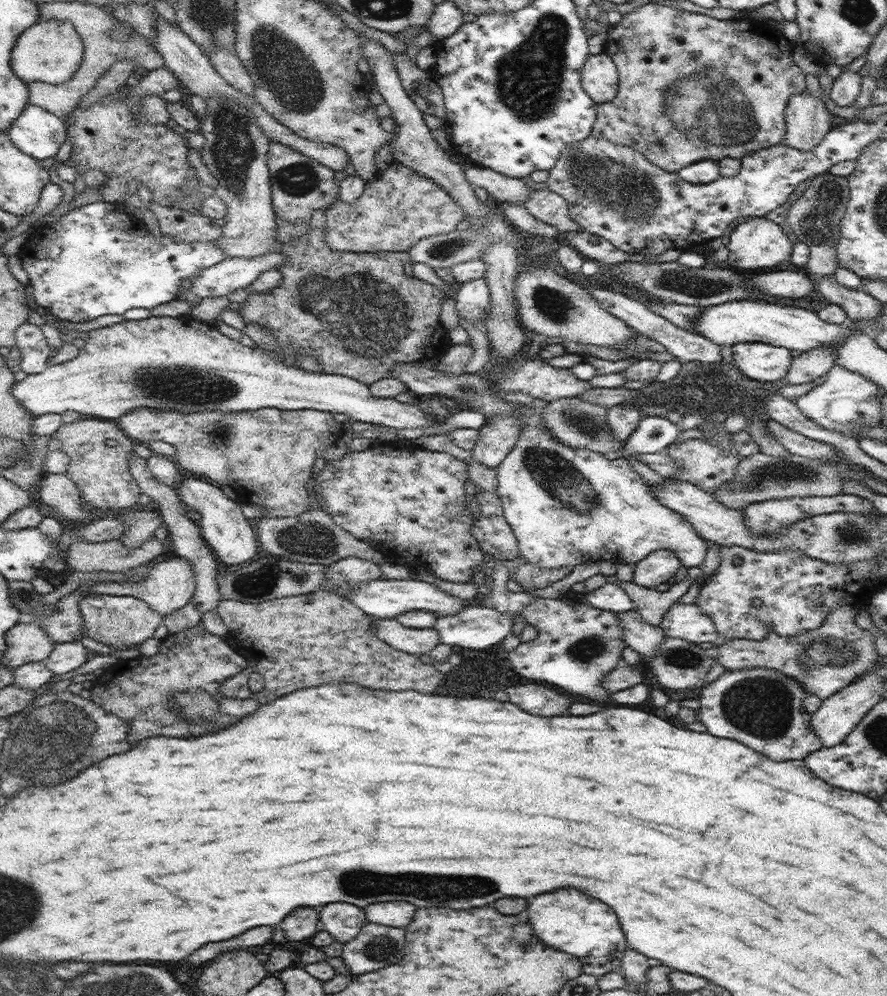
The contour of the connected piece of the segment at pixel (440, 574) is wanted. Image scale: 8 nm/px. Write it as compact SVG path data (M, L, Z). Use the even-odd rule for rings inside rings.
M377 440L371 442L367 450L347 452L341 460L325 464L317 476L311 476L315 482L313 490L323 498L323 510L339 528L381 550L387 562L401 564L409 570L425 568L425 572L447 582L473 582L473 568L483 564L483 550L471 534L473 516L465 508L463 484L467 478L467 464L461 460L443 452L429 452L395 440Z

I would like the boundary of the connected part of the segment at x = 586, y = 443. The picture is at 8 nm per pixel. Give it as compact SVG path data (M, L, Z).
M579 396L573 398L559 398L553 402L547 402L547 408L541 410L543 416L543 424L547 428L547 434L551 434L553 438L557 438L561 442L561 446L569 446L569 448L583 448L595 454L609 454L609 452L619 452L623 458L623 450L625 450L625 440L619 440L607 426L607 408L599 406L599 404L591 404L585 402Z

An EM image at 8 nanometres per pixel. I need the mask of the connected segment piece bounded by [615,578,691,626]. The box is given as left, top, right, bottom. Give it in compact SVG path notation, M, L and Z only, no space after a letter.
M615 578L615 584L625 590L625 594L631 598L633 606L639 612L639 618L645 620L651 626L661 626L663 616L669 612L669 608L681 600L681 596L691 586L691 580L683 580L673 584L667 592L655 592L653 588L641 588L637 582L623 584Z

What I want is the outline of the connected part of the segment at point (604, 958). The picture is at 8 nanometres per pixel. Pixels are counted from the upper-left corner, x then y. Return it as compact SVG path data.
M573 888L553 890L531 898L531 902L527 904L527 914L535 936L547 946L579 958L583 974L591 974L597 978L611 972L623 974L621 958L627 950L625 938L613 910L609 910L609 906L605 906L603 902Z

